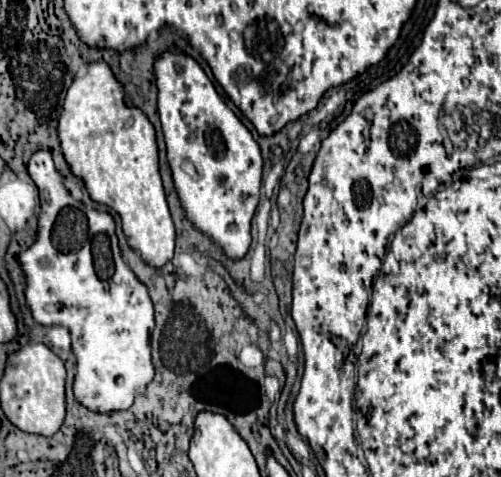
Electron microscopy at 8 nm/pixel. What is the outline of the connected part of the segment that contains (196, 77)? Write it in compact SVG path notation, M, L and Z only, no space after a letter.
M168 48L156 54L156 86L158 86L158 112L168 148L168 162L174 176L174 186L192 224L208 234L218 246L224 248L226 256L242 258L250 248L250 220L260 198L260 176L262 156L260 146L252 138L250 130L238 120L238 116L224 104L216 92L212 80L206 76L202 66L176 48Z

